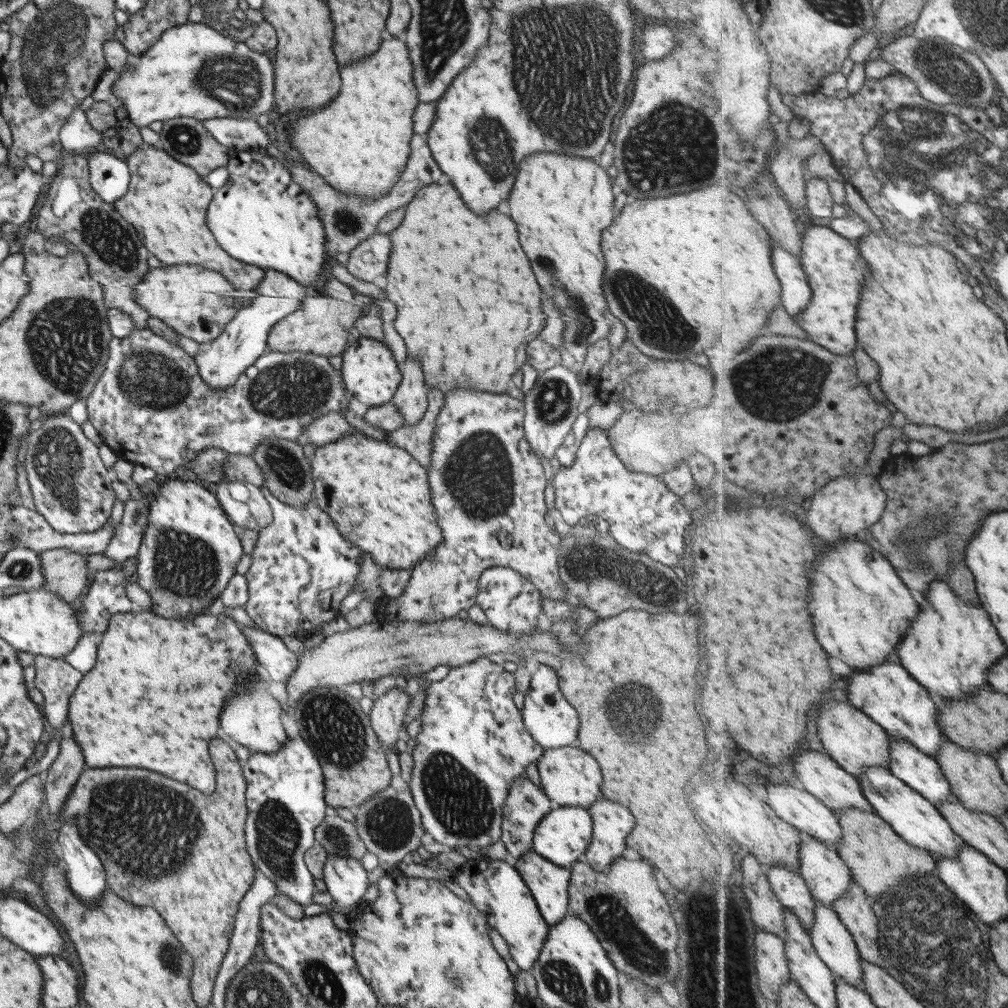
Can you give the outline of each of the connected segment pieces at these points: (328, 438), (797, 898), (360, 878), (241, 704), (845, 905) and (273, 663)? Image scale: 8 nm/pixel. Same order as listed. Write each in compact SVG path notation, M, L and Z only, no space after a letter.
M328 412L323 416L317 416L315 420L311 420L303 428L297 442L299 445L313 443L315 446L325 446L329 442L339 440L343 434L356 431L343 419L340 413Z
M779 864L768 868L767 874L780 901L811 930L815 924L816 899L803 876Z
M327 854L323 862L323 882L327 894L335 902L337 912L350 910L359 906L367 890L366 871L355 858L336 858L337 854Z
M258 674L251 676L251 682L247 686L245 692L241 692L241 696L231 698L225 704L225 710L221 712L221 730L233 738L237 744L245 746L250 753L259 752L259 754L273 754L277 752L285 740L287 734L281 723L282 707L269 694L268 683Z
M853 880L847 896L835 900L835 910L851 931L862 958L883 967L883 955L879 948L879 918L871 908L871 898L866 890Z
M240 626L242 634L255 653L256 662L265 668L272 680L285 682L297 668L297 654L288 650L275 635L265 633L259 628Z

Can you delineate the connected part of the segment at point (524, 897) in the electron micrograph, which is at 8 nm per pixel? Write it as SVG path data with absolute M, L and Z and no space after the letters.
M469 859L457 871L453 872L452 880L459 884L467 893L471 904L484 914L486 925L495 929L503 940L505 940L509 956L517 964L519 970L529 971L531 965L537 960L537 956L539 956L539 951L543 946L545 936L547 936L549 925L541 918L529 889L525 886L525 882L521 879L521 875L519 875L517 869L513 867L512 862L496 859Z

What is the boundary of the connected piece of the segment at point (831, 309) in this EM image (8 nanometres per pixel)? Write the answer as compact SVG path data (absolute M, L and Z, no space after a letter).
M812 225L803 228L803 232L803 254L800 259L811 289L813 289L813 299L809 302L805 312L801 312L794 318L797 318L799 327L805 330L807 336L817 344L828 348L835 354L853 355L853 352L860 347L859 338L857 338L857 310L859 310L863 286L871 278L869 263L861 255L856 242L845 238L844 235L839 234L836 230L831 230L828 226Z

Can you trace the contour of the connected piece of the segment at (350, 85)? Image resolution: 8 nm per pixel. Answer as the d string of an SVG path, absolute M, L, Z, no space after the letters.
M384 33L382 42L379 44L379 49L373 55L365 56L365 58L353 62L353 64L339 66L339 70L341 90L339 90L337 98L335 98L325 110L319 110L317 114L307 114L305 118L297 118L297 122L293 122L293 124L289 126L293 132L289 132L287 138L291 147L294 147L313 172L324 179L325 184L329 184L331 188L335 188L335 190L339 190L339 192L351 192L351 196L353 196L353 198L359 198L359 200L361 200L361 198L363 198L363 200L365 200L365 198L367 198L367 200L377 200L377 198L381 198L381 196L385 196L385 194L389 192L391 186L393 186L393 182L395 182L395 180L399 178L399 174L403 172L405 162L407 162L407 157L409 157L410 154L410 140L414 134L413 110L415 110L415 106L418 103L417 89L414 86L412 78L411 59L409 59L408 49L405 47L403 39L397 39Z

